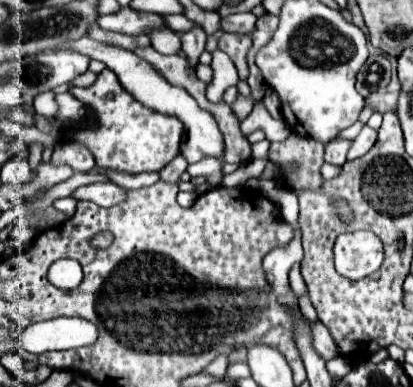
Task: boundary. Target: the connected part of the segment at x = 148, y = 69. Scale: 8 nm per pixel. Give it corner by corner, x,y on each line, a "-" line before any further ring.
88,36
76,40
76,42
68,42
64,46
60,46
60,50
74,50
74,52
80,52
80,54
86,54
94,60
100,60
104,62
120,80
120,84
124,86
126,92
130,92
138,102
142,102
146,108
152,108
156,112
162,112
162,114
170,114
170,116
176,116
178,120
182,120
186,126
186,140
190,142
184,142
182,148
180,148
180,154
184,154
184,160
188,164
194,164
198,160
202,160
204,156
216,156
220,158
222,152
224,152
224,140
222,140
222,134
218,130
218,124
214,120
214,116
206,110
200,110
200,106
196,104
196,100
182,88
182,86
174,86
170,84
160,70
156,70
150,62
146,62
144,58
136,56
134,52
130,50
124,50
124,48
118,48
118,46
110,46
110,44
102,44
102,42
96,42

